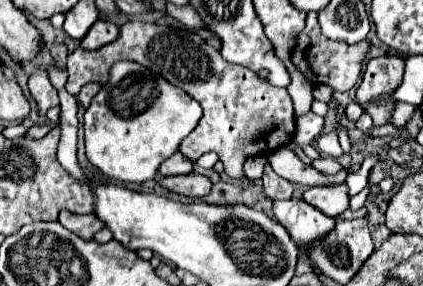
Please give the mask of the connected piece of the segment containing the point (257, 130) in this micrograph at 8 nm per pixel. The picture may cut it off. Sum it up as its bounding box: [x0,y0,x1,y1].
[66,21,296,179]

